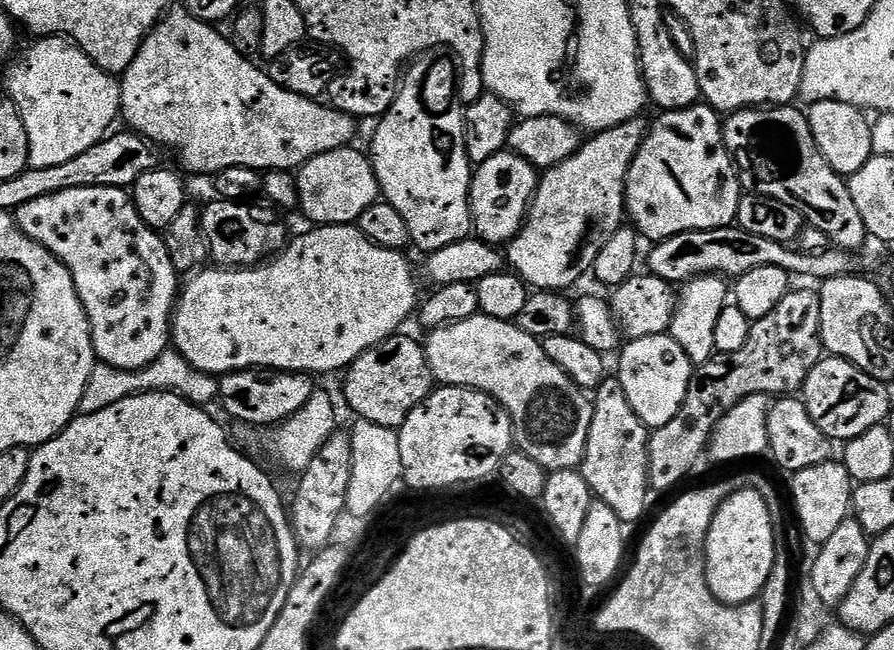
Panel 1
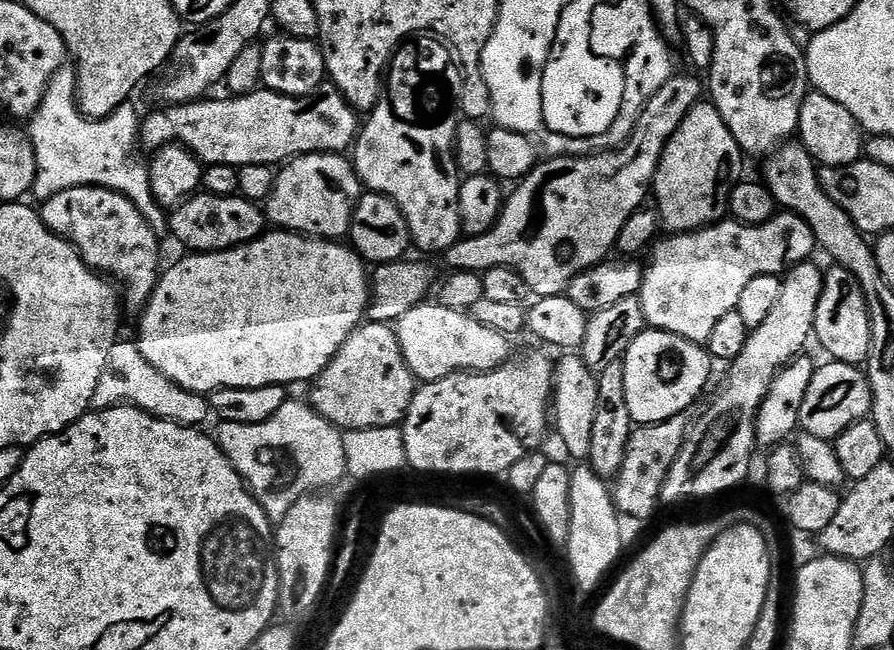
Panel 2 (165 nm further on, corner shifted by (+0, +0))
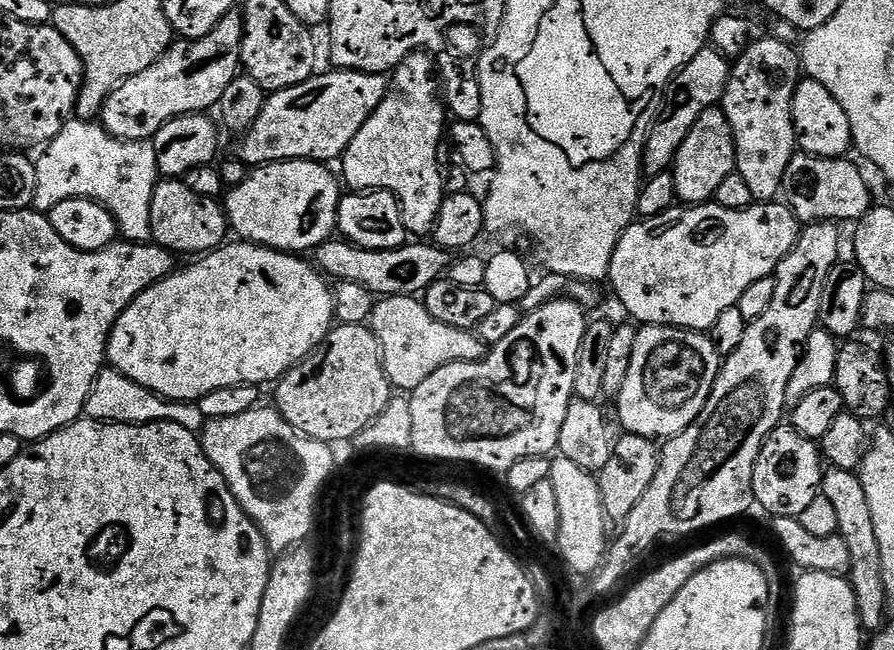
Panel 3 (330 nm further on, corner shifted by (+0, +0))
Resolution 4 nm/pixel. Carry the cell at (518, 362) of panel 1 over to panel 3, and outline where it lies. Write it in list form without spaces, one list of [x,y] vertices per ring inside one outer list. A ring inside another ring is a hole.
[[[386,296],[377,299],[370,327],[380,343],[389,382],[393,389],[400,391],[401,388],[404,394],[422,386],[422,382],[426,382],[434,370],[442,370],[442,366],[463,360],[483,360],[486,355],[486,345],[475,331],[458,330],[454,326],[446,326],[446,322],[438,322],[438,318],[434,318],[415,296]]]

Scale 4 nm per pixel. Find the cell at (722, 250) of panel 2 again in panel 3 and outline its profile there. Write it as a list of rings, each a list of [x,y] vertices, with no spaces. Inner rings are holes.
[[[715,202],[691,206],[673,206],[657,216],[637,219],[626,229],[614,250],[614,258],[610,262],[610,270],[608,271],[608,280],[610,285],[612,284],[613,290],[616,291],[621,306],[633,316],[631,319],[637,325],[663,324],[673,328],[687,328],[689,332],[707,333],[714,326],[714,322],[718,322],[722,310],[735,308],[742,298],[742,294],[746,294],[746,286],[754,286],[754,282],[758,282],[758,278],[766,278],[775,273],[777,266],[784,261],[784,256],[790,254],[790,250],[796,245],[796,239],[800,237],[801,231],[801,221],[797,220],[791,208],[784,202],[756,202],[751,208],[743,208],[742,210],[726,210],[721,204]]]

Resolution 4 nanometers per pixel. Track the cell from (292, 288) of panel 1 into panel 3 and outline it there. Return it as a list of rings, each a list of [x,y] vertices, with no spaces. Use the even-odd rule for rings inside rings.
[[[225,242],[212,252],[201,255],[197,264],[189,268],[174,270],[164,279],[159,280],[154,286],[145,288],[144,291],[126,306],[126,310],[118,318],[118,322],[112,327],[108,336],[108,350],[106,360],[126,378],[138,382],[146,390],[150,390],[156,396],[162,396],[166,400],[178,400],[183,402],[199,402],[206,394],[214,390],[222,390],[222,386],[238,386],[239,384],[254,384],[257,386],[271,385],[285,376],[291,368],[305,360],[311,352],[328,337],[328,333],[334,327],[334,305],[332,302],[333,285],[329,283],[323,272],[315,263],[307,264],[305,257],[291,252],[279,252],[277,248],[267,248],[261,244],[249,244],[247,242]]]

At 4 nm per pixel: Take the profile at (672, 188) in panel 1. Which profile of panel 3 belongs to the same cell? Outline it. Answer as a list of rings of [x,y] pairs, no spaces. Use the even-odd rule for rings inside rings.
[[[723,107],[707,108],[702,118],[694,122],[694,130],[686,134],[686,142],[682,142],[670,171],[676,187],[676,200],[681,205],[706,204],[715,197],[722,181],[736,171],[734,134]]]

